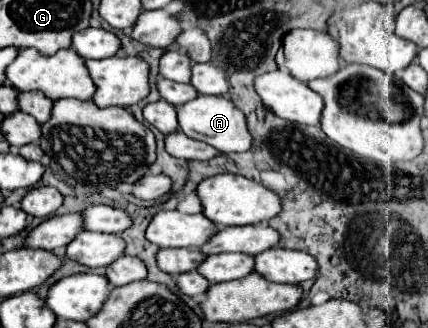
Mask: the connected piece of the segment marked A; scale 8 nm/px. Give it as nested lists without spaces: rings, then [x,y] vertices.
[[[199,95],[189,103],[183,103],[177,107],[177,119],[179,129],[197,141],[209,143],[221,153],[233,153],[233,151],[247,151],[251,147],[251,133],[247,131],[245,117],[239,113],[239,109],[227,99],[227,97],[211,97],[211,95]]]

